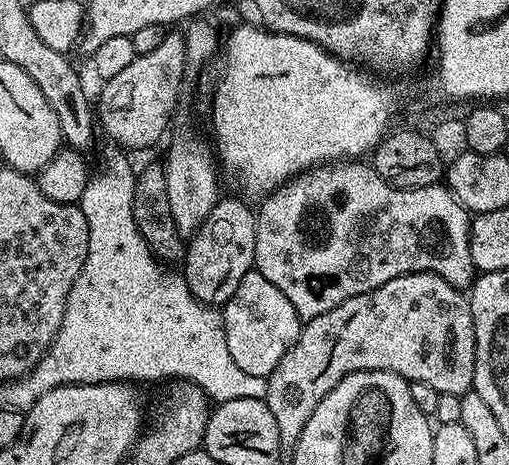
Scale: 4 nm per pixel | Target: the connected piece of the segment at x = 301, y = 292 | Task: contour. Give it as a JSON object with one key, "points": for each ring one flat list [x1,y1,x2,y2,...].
{"points":[[339,160,325,168,315,168,305,171,279,186,273,194,261,199,260,205,256,210,256,252,254,253,254,265,264,276,264,280,272,280,284,296,288,296,288,301,292,308,304,320,309,320,336,308,344,300,348,300,357,294,363,294,369,290,380,288,388,280,398,278,402,274,435,274,448,284,452,284,460,291,465,291,473,286,476,277,476,271,472,264,472,254,470,252,470,220,471,215,464,207,458,203,456,196,450,190,449,186,439,184,437,186,421,186,411,190,401,190,399,186,391,186,384,181,378,173,374,171,373,165,367,164,362,160]]}

